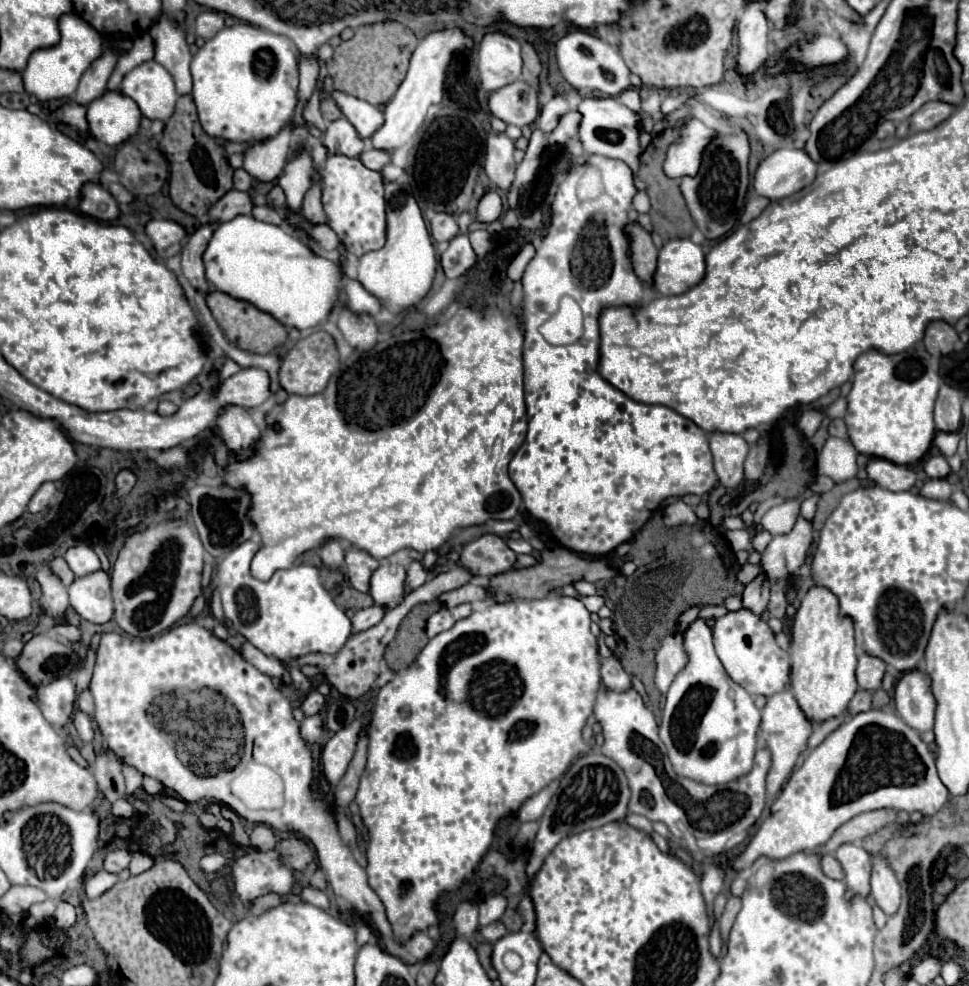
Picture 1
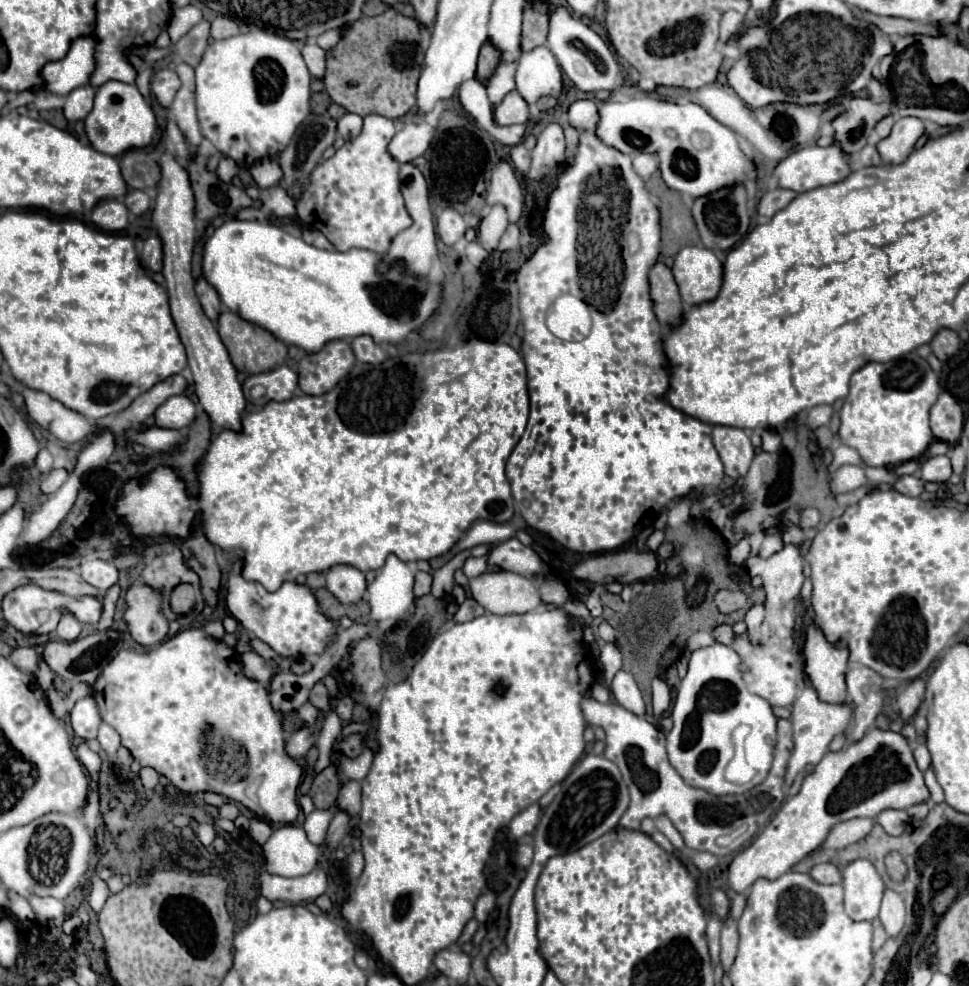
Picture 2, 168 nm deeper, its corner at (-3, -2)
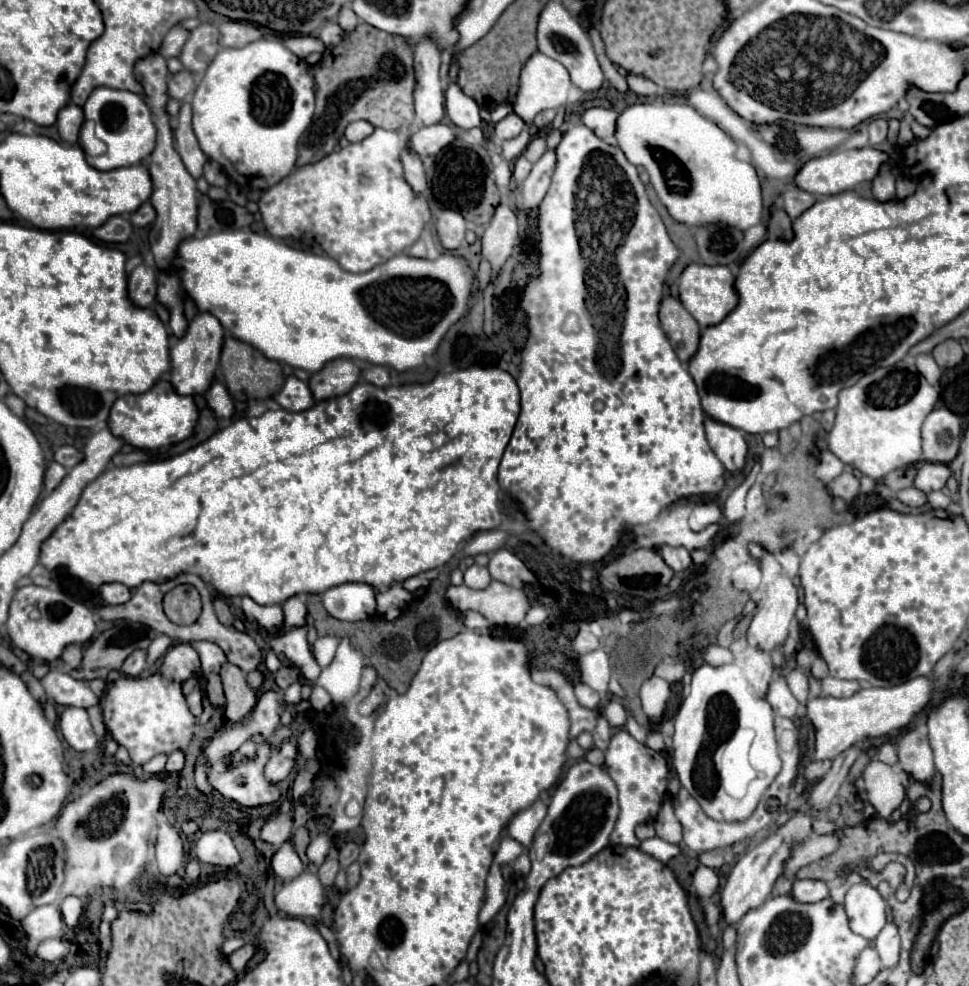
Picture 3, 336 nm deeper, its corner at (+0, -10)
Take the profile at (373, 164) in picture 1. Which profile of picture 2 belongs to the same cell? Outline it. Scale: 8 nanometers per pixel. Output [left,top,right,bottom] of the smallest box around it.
[388,121,436,163]

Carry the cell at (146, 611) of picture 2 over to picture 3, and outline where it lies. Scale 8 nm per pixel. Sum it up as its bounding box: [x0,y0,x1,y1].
[121,649,147,677]

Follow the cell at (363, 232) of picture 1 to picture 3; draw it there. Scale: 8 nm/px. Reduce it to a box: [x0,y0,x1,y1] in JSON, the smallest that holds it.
[263,127,431,273]

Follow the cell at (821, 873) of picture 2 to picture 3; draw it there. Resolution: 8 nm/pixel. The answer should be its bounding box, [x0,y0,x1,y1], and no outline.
[791,879,829,903]

